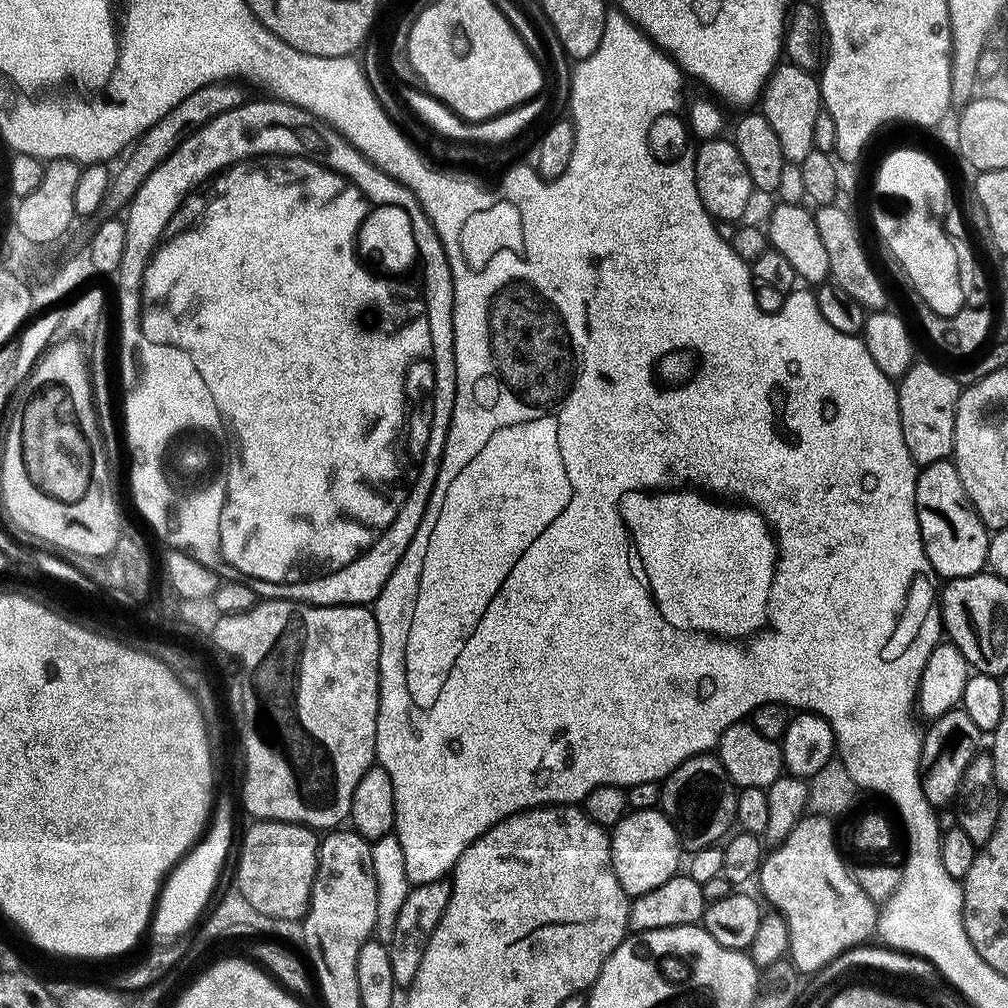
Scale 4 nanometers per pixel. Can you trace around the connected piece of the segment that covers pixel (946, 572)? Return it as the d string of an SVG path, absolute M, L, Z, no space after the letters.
M940 460L928 469L919 473L916 481L916 509L918 522L922 530L922 542L926 554L930 558L932 568L938 573L941 581L947 582L958 578L970 578L981 575L988 568L988 527L980 522L980 515L968 503L968 495L962 486L962 478L958 474L955 463Z

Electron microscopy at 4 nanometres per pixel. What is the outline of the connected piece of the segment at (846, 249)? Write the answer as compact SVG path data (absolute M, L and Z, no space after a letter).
M839 205L823 206L815 213L818 230L828 258L830 258L831 281L866 312L882 312L888 307L888 294L864 250L860 234L851 216Z

